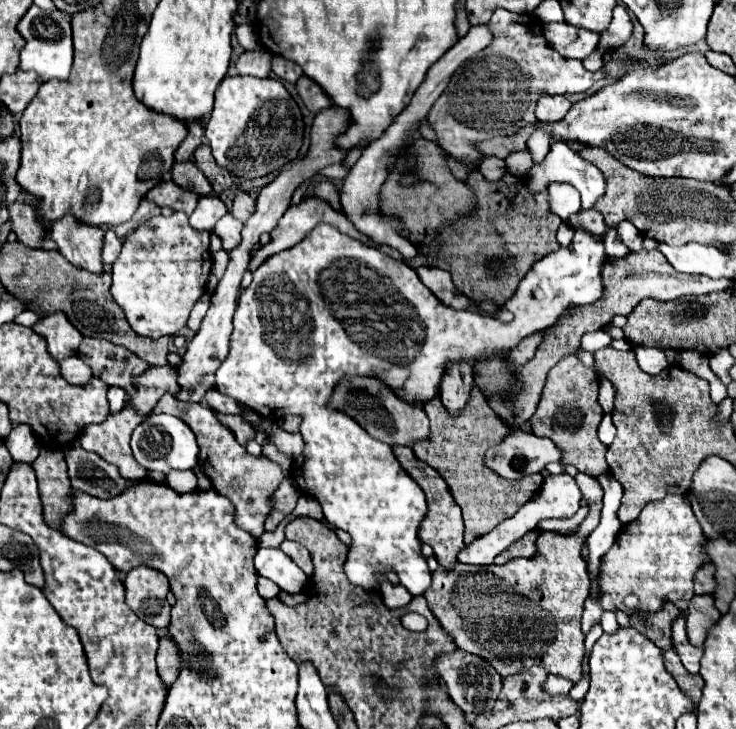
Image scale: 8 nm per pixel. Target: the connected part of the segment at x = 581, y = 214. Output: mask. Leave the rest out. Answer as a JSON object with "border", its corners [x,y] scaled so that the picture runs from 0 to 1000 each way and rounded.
{"border":[[[810,287],[785,289],[785,292],[774,295],[774,298],[769,300],[769,309],[777,311],[780,317],[785,314],[785,309],[791,309],[791,314],[802,314],[802,320],[807,320],[807,322],[823,320],[823,309],[818,311],[818,295],[815,295]]]}

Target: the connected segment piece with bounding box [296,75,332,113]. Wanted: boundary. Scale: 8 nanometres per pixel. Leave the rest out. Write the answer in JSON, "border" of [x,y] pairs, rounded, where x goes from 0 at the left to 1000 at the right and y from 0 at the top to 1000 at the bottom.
{"border":[[[408,106],[405,114],[402,114],[402,122],[405,122],[405,130],[410,133],[413,144],[424,152],[424,155],[432,155],[443,147],[451,144],[451,136],[440,128],[438,119],[432,119],[421,106]]]}

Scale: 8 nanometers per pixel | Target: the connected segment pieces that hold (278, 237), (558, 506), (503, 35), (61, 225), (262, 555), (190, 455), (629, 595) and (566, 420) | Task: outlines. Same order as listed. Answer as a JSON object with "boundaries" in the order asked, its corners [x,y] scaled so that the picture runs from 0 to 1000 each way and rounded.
{"boundaries":[[[[418,270],[418,273],[413,273],[408,281],[399,281],[399,284],[394,284],[391,287],[391,292],[380,300],[380,306],[378,306],[378,311],[367,320],[370,322],[370,331],[364,333],[364,336],[356,336],[356,339],[351,339],[348,344],[345,344],[345,350],[342,350],[342,358],[340,358],[340,372],[345,372],[351,364],[356,364],[367,350],[372,350],[372,347],[380,347],[380,344],[386,344],[386,342],[394,342],[394,339],[399,339],[402,333],[408,333],[429,309],[435,309],[435,306],[446,306],[446,309],[451,309],[451,311],[457,311],[457,314],[462,314],[465,320],[473,320],[476,325],[481,325],[481,328],[486,328],[486,331],[492,331],[492,333],[497,333],[497,336],[503,336],[505,331],[497,325],[497,322],[492,322],[492,320],[486,320],[484,314],[481,314],[481,306],[478,303],[473,303],[470,306],[470,298],[467,295],[462,295],[459,289],[454,289],[443,276],[435,276],[435,273],[429,273],[429,270]]],[[[761,649],[761,652],[747,652],[739,657],[734,676],[717,687],[698,709],[677,717],[666,731],[644,739],[639,748],[633,748],[625,759],[622,759],[622,770],[625,772],[641,772],[641,775],[666,775],[671,772],[671,764],[677,759],[682,759],[688,750],[693,750],[698,742],[704,742],[709,734],[715,734],[717,728],[728,726],[734,712],[766,712],[766,709],[777,709],[785,698],[788,698],[788,684],[791,676],[780,660],[777,652],[772,649]]],[[[674,12],[663,37],[671,48],[668,59],[620,95],[611,117],[579,160],[592,180],[598,204],[639,224],[655,218],[641,202],[647,193],[660,193],[674,185],[688,188],[726,169],[734,128],[791,128],[821,106],[818,97],[796,97],[789,82],[769,81],[747,67],[736,48],[736,29],[728,21]]],[[[90,292],[90,298],[71,306],[68,325],[79,336],[79,344],[101,366],[125,374],[141,372],[141,361],[136,355],[139,314],[128,314],[128,309],[111,309],[111,303],[101,303],[98,292]]],[[[351,753],[345,775],[356,791],[372,797],[389,813],[408,813],[418,800],[410,781],[383,753]]],[[[201,569],[182,594],[177,613],[185,632],[201,646],[231,649],[234,643],[264,643],[269,638],[269,610],[261,588],[236,569]]],[[[910,679],[897,687],[883,687],[864,715],[842,726],[837,745],[818,764],[815,775],[815,827],[796,824],[791,844],[791,866],[799,868],[815,852],[818,835],[872,835],[894,838],[899,824],[913,824],[921,835],[932,838],[943,819],[940,791],[954,772],[962,772],[951,748],[957,731],[940,704],[938,687],[929,679]]],[[[769,487],[753,501],[745,512],[742,531],[736,536],[736,547],[731,553],[728,567],[723,569],[723,594],[731,599],[750,602],[764,619],[764,635],[780,638],[785,646],[799,652],[818,652],[826,646],[823,638],[823,610],[815,608],[810,591],[821,572],[818,558],[813,556],[813,528],[815,520],[807,509],[796,506],[783,487]]]]}

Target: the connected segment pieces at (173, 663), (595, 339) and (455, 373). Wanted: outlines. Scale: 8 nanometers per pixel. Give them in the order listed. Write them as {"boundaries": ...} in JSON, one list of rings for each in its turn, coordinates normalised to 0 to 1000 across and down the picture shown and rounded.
{"boundaries":[[[[223,871],[217,877],[212,909],[215,909],[215,923],[217,923],[220,934],[226,940],[234,940],[239,934],[239,929],[245,923],[245,912],[247,912],[247,896],[242,890],[242,882],[236,882],[234,874]]],[[[813,453],[810,455],[795,457],[791,461],[788,476],[793,481],[802,481],[802,484],[810,484],[813,479],[825,476],[830,469],[830,462],[823,453]]],[[[633,495],[617,498],[611,501],[611,506],[606,506],[606,512],[601,514],[601,525],[598,525],[598,542],[601,542],[601,553],[611,567],[622,567],[639,542],[644,523],[641,523],[641,501]]]]}

